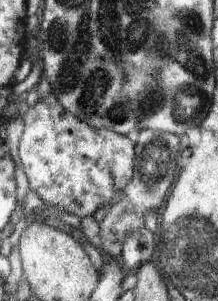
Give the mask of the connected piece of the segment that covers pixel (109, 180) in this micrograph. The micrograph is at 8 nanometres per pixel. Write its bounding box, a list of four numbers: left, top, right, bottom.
[19,93,136,217]

